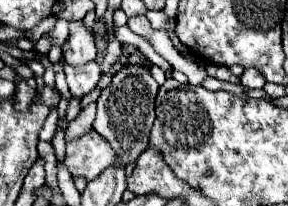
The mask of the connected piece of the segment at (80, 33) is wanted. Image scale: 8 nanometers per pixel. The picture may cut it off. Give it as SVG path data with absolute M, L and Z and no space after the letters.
M83 20L69 22L69 38L63 44L63 56L65 56L67 64L71 64L75 68L95 60L97 50L95 50L93 32L83 24Z

